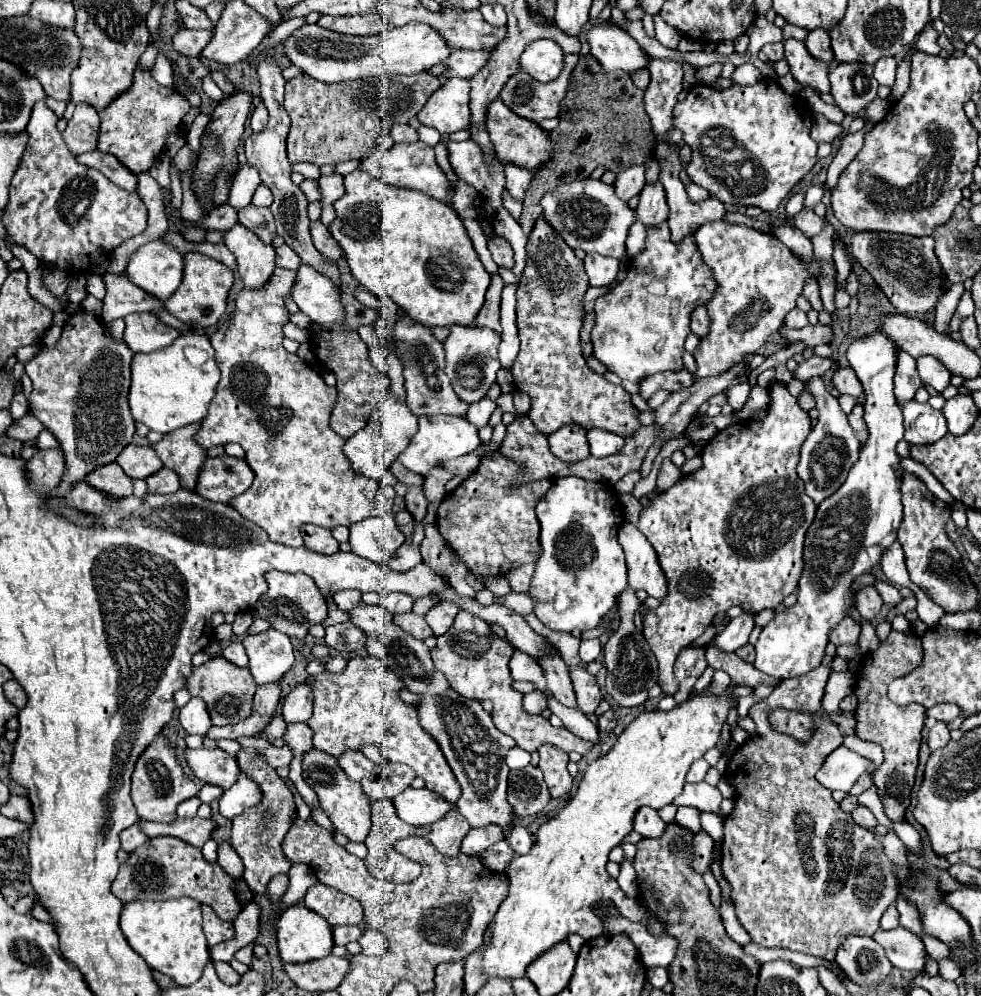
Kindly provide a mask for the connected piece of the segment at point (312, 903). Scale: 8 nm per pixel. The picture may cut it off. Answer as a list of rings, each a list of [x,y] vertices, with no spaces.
[[[322,883],[308,889],[304,905],[314,913],[322,915],[332,927],[334,925],[360,925],[364,919],[364,909],[350,895],[342,895]]]

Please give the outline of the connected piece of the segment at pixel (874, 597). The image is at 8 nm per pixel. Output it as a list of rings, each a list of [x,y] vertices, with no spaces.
[[[864,587],[862,591],[858,591],[858,597],[856,597],[858,605],[858,613],[866,619],[866,621],[874,621],[882,609],[882,597],[880,593],[874,589],[874,587]]]

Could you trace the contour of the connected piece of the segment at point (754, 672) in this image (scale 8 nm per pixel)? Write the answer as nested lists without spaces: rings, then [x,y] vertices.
[[[706,649],[706,661],[712,669],[722,669],[732,677],[734,685],[746,685],[746,687],[758,687],[758,685],[770,685],[778,687],[780,681],[774,677],[766,677],[766,673],[758,671],[752,663],[746,663],[736,653],[722,653],[720,649]]]

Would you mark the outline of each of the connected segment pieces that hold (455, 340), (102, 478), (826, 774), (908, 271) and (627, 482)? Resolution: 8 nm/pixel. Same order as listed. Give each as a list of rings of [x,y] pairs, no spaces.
[[[452,325],[448,329],[448,337],[444,339],[446,351],[446,375],[458,397],[466,403],[480,401],[490,385],[496,381],[496,373],[500,369],[498,361],[498,345],[502,341],[500,333],[494,333],[488,327],[472,327],[472,325]]]
[[[108,463],[108,465],[96,467],[94,471],[90,471],[86,475],[86,481],[90,485],[94,485],[96,489],[102,489],[104,493],[110,493],[114,497],[116,495],[118,497],[126,497],[126,495],[132,493],[132,479],[116,463]]]
[[[840,745],[838,749],[834,749],[824,765],[818,771],[818,781],[826,787],[826,789],[840,789],[840,791],[850,791],[854,787],[854,783],[858,781],[858,777],[864,771],[872,771],[876,769],[876,763],[846,749],[844,745]]]
[[[856,231],[850,237],[850,249],[860,265],[874,277],[882,293],[902,315],[918,315],[934,309],[942,295],[942,267],[934,255],[932,237],[902,237],[894,233]]]
[[[640,471],[630,472],[614,485],[614,490],[618,494],[630,493],[634,488],[634,484],[640,481],[641,478]]]

